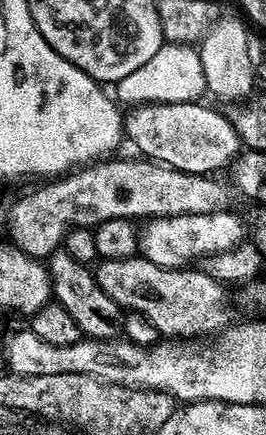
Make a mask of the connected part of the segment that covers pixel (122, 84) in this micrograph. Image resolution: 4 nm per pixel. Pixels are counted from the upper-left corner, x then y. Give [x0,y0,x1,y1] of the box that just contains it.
[115,42,206,105]

